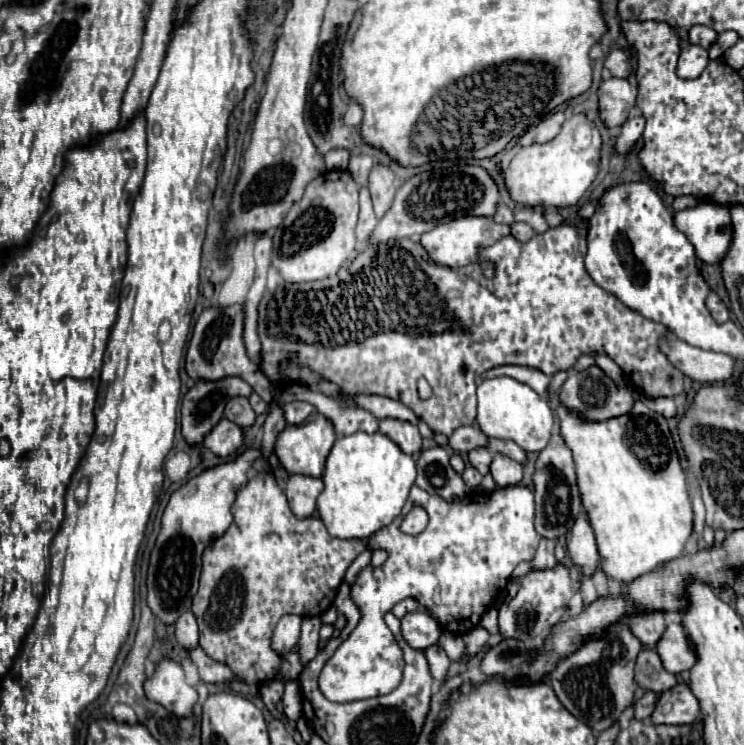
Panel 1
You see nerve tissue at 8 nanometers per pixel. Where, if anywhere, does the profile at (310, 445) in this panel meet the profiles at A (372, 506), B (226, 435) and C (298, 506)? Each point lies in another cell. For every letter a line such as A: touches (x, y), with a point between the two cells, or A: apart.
A: touches (327, 456)
B: apart
C: touches (305, 475)

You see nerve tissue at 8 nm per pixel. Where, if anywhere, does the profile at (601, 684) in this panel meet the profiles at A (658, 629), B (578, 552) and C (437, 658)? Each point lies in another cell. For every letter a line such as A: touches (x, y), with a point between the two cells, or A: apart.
A: touches (633, 634)
B: apart
C: apart

